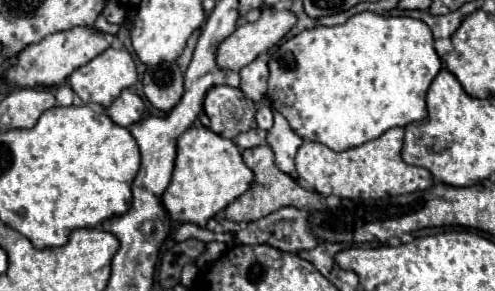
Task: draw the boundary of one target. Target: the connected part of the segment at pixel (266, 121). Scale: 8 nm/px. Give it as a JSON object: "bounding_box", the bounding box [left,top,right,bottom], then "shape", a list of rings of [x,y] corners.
{"bounding_box":[255,103,273,131],"shape":[[[261,103],[261,105],[257,107],[255,121],[257,121],[257,127],[259,127],[259,129],[265,129],[265,131],[267,131],[267,129],[273,125],[273,111],[271,111],[271,107],[265,105],[265,103]]]}

